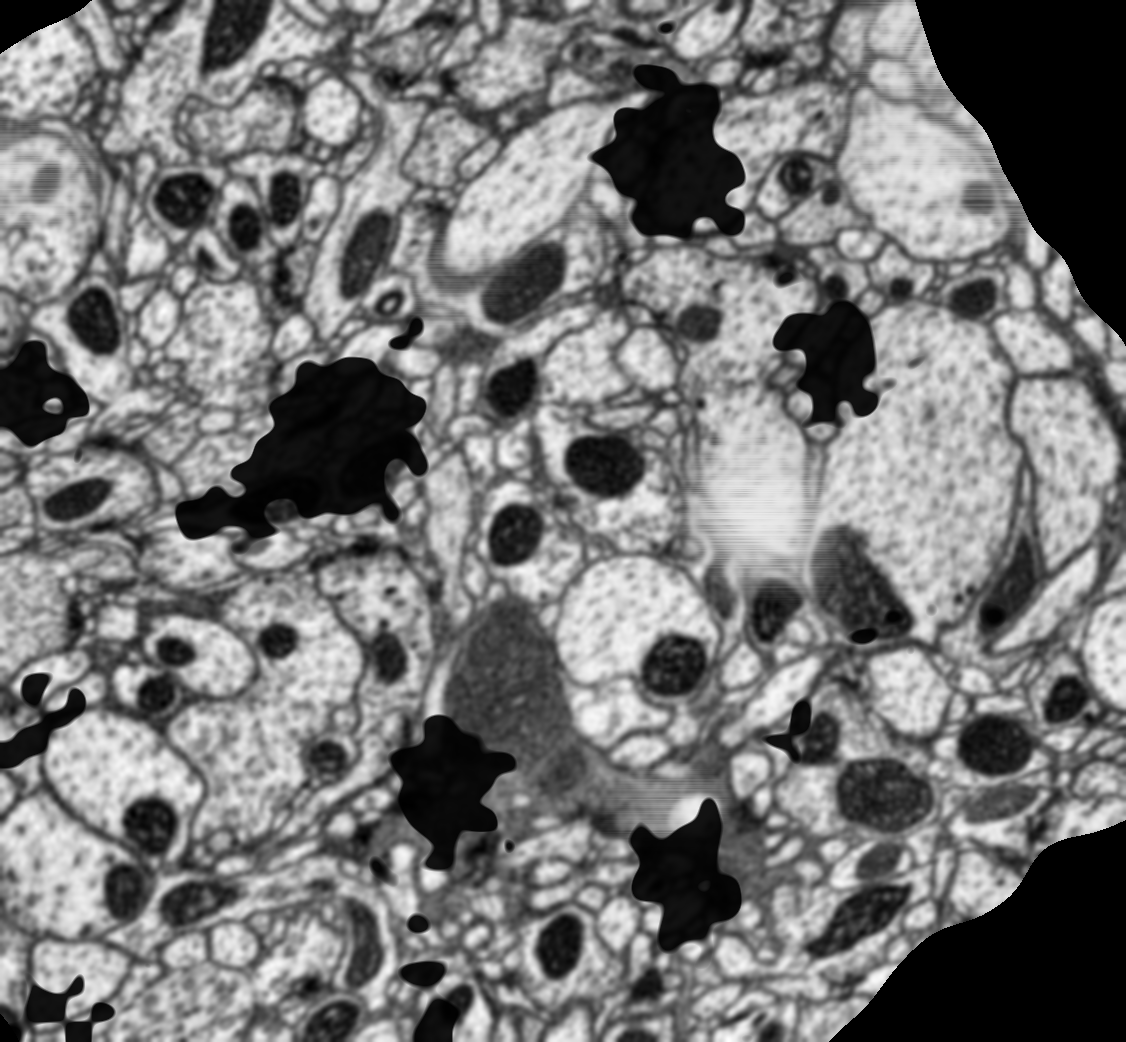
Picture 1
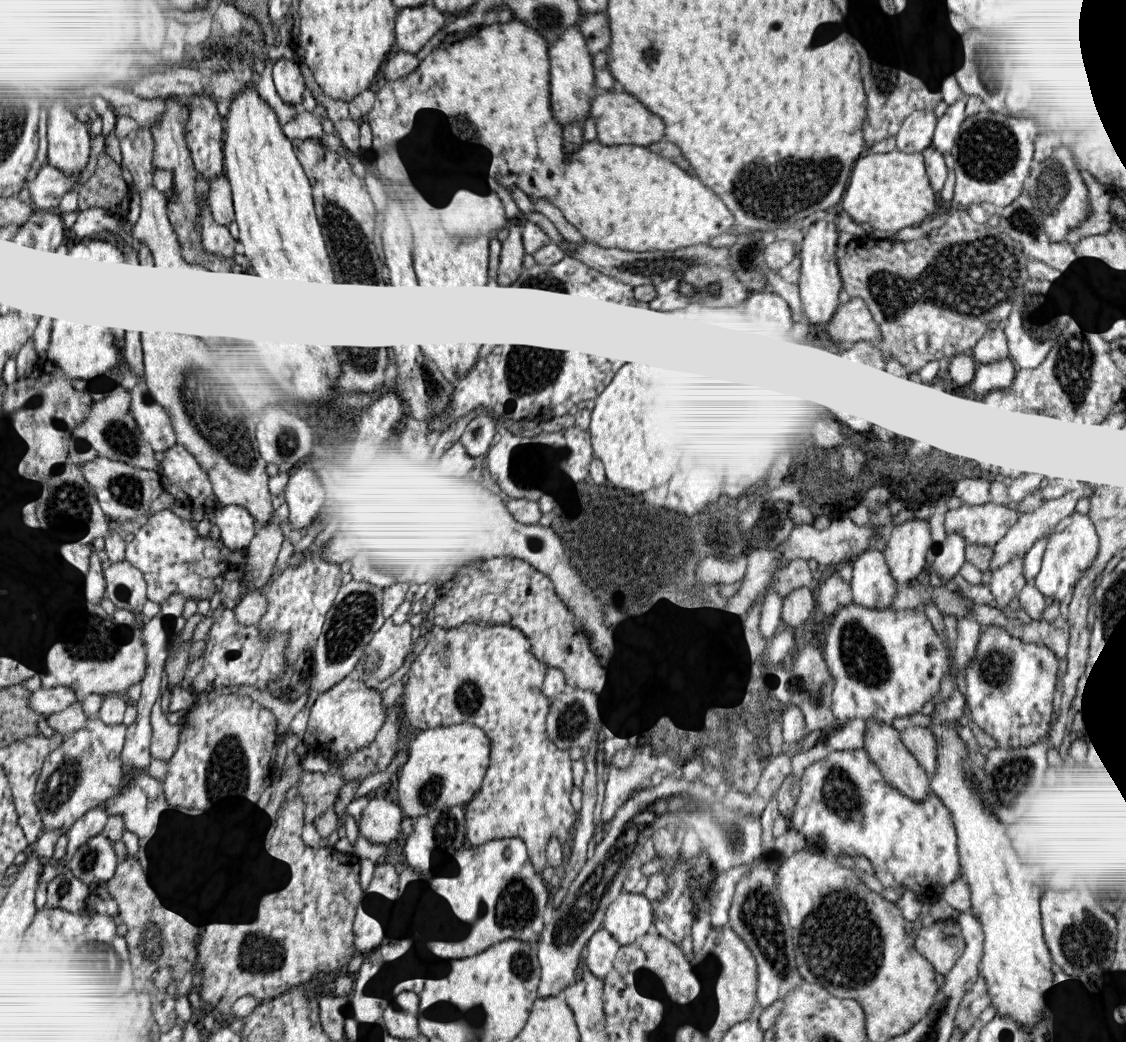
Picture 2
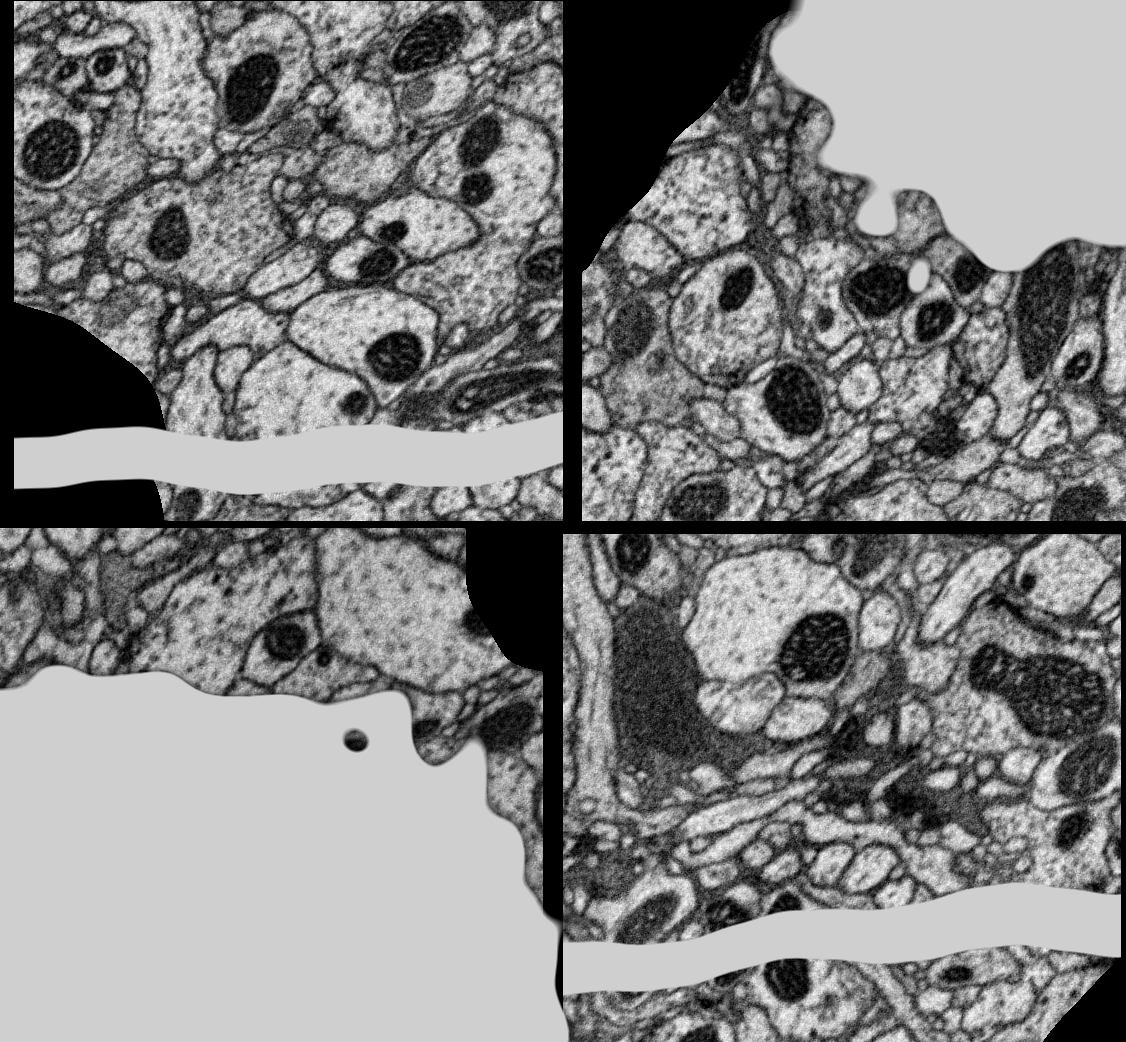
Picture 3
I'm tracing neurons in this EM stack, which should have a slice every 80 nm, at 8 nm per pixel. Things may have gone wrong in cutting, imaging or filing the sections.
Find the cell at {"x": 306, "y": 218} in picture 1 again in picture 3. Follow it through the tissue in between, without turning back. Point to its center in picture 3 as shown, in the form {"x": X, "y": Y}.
{"x": 994, "y": 290}

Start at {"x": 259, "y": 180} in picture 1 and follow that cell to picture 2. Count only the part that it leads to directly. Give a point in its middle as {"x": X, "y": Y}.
{"x": 109, "y": 434}

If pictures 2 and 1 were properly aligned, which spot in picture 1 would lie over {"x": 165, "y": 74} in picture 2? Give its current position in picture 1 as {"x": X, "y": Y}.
{"x": 545, "y": 37}

